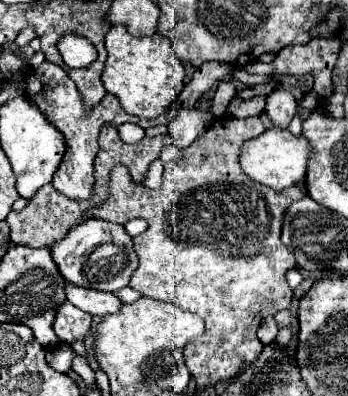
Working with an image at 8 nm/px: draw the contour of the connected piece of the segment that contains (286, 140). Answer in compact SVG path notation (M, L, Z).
M270 128L270 130L264 130L260 136L244 142L244 146L240 148L238 162L244 174L248 174L248 178L252 178L254 182L274 190L284 190L304 180L306 162L310 156L308 146L310 144L302 136L292 136L288 130L280 130L280 128Z

